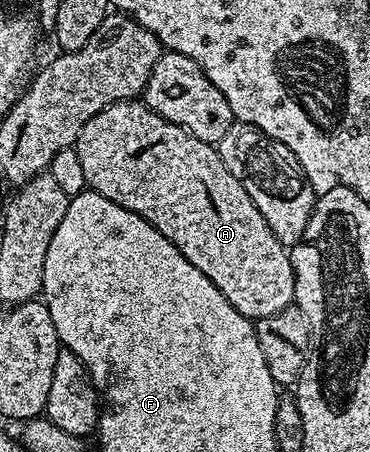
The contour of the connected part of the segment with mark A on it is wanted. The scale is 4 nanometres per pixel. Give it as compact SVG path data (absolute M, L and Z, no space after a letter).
M129 100L110 104L102 112L90 116L90 120L86 120L86 124L80 129L75 149L78 160L82 164L87 189L98 192L102 196L106 196L106 200L114 200L114 204L142 216L142 220L146 220L146 224L150 224L158 232L162 232L162 236L166 236L166 240L170 240L170 244L174 244L174 248L178 248L178 252L182 252L182 256L186 256L186 260L190 260L190 264L194 264L194 268L198 268L198 272L210 276L210 280L218 288L218 292L222 292L222 296L226 296L226 300L230 300L230 304L234 304L234 308L238 308L238 312L242 312L242 316L253 320L269 318L282 312L287 306L293 305L294 272L289 251L280 243L278 236L274 236L274 232L270 232L270 224L266 224L262 212L258 212L254 200L250 200L247 185L241 178L231 174L226 169L226 164L222 164L213 143L198 140L198 136L189 134L178 124L168 122L159 112L144 105L143 101Z

